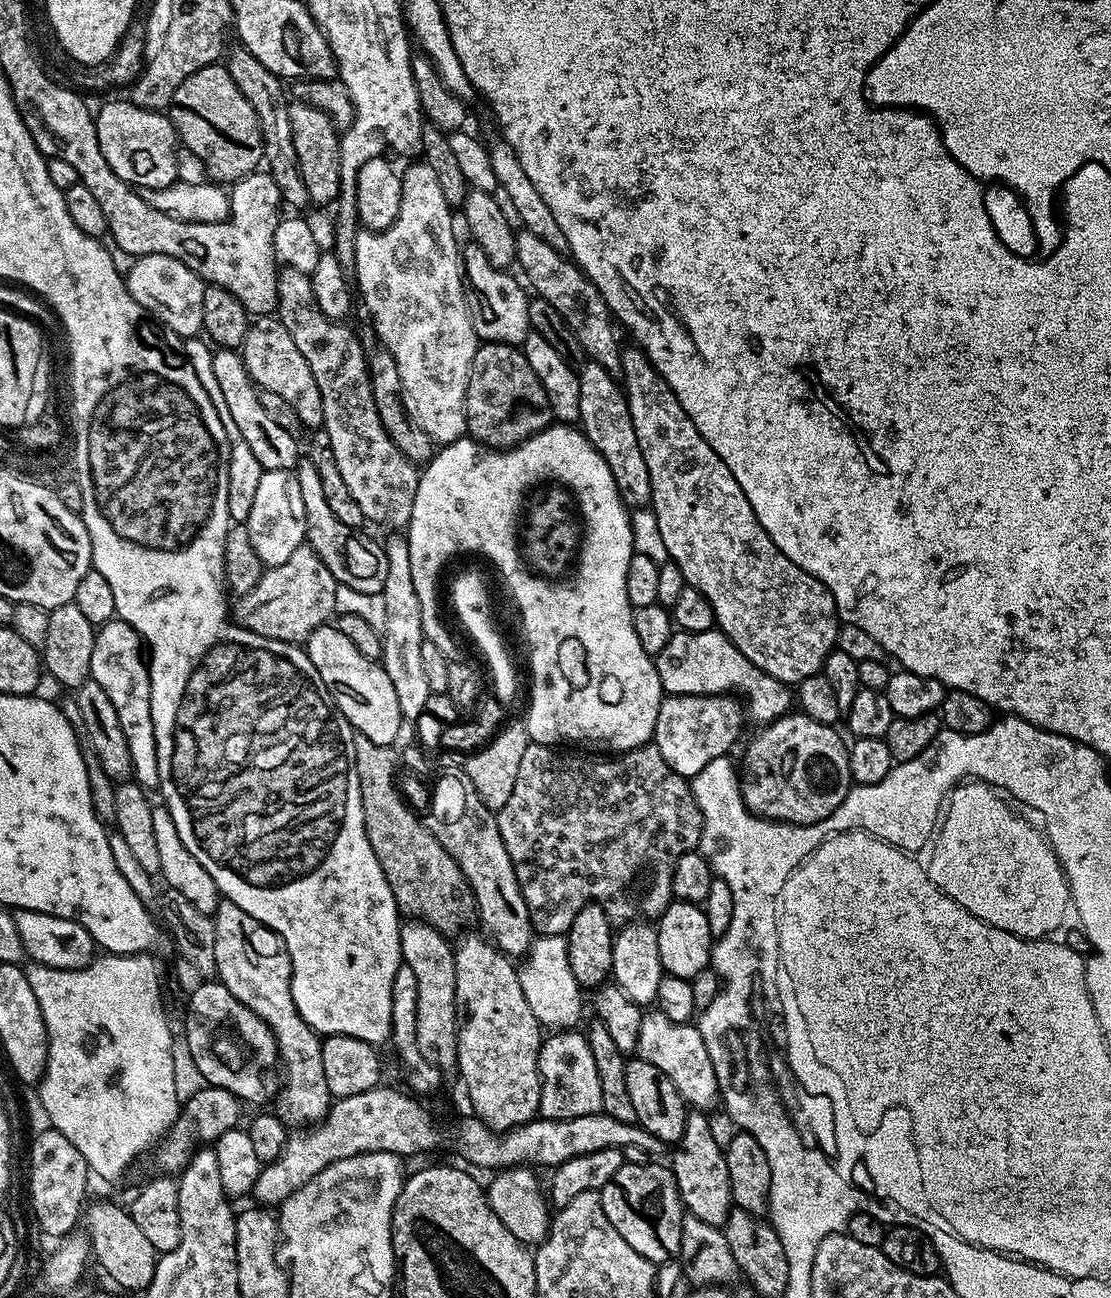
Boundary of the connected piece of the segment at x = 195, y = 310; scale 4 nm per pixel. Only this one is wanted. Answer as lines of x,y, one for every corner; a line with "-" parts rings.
146,254
137,256
126,268
128,299
138,302
147,312
164,325
173,336
181,338
199,337
204,323
202,322
202,294
206,287
203,276
194,274
186,262
170,258
166,254

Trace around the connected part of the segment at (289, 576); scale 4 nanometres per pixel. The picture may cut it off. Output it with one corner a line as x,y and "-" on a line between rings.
310,547
294,551
281,565
264,570
248,594
235,597
230,608
231,619
240,627
271,640
299,645
323,624
329,623
336,612
336,579

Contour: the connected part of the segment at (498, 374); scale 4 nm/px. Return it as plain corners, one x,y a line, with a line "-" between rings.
484,342
477,347
474,362
470,362
470,374
466,382
464,413
468,423
467,435
493,450
515,448
523,440
529,440
531,436
548,427
554,420
550,410
550,398
546,398
546,390
542,390
542,382
538,382
538,374
530,370
530,362
526,362
523,351
515,344

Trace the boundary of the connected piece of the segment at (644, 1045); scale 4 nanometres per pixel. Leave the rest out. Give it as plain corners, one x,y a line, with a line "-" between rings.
657,1008
651,1009
645,1013
642,1026
639,1027
636,1054
639,1059
650,1062
666,1074
687,1105
704,1110
711,1107
708,1105
713,1101
717,1101
717,1075
706,1053
706,1044
702,1041
699,1027
691,1023
672,1022

